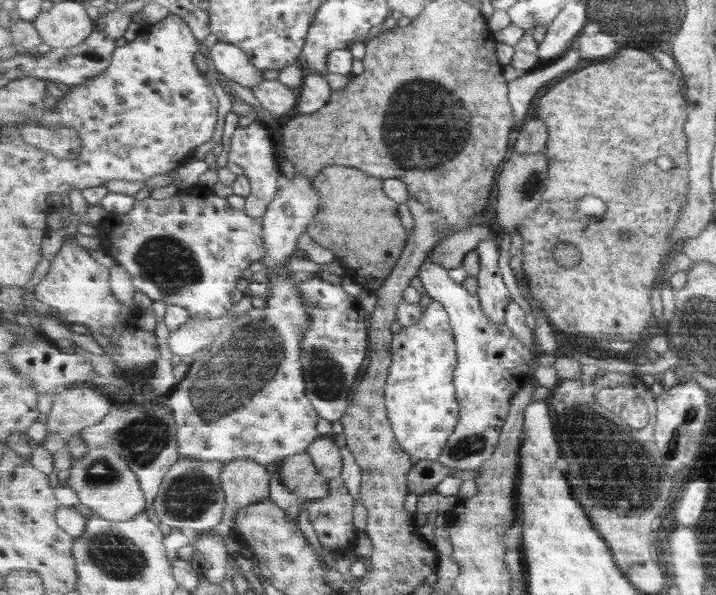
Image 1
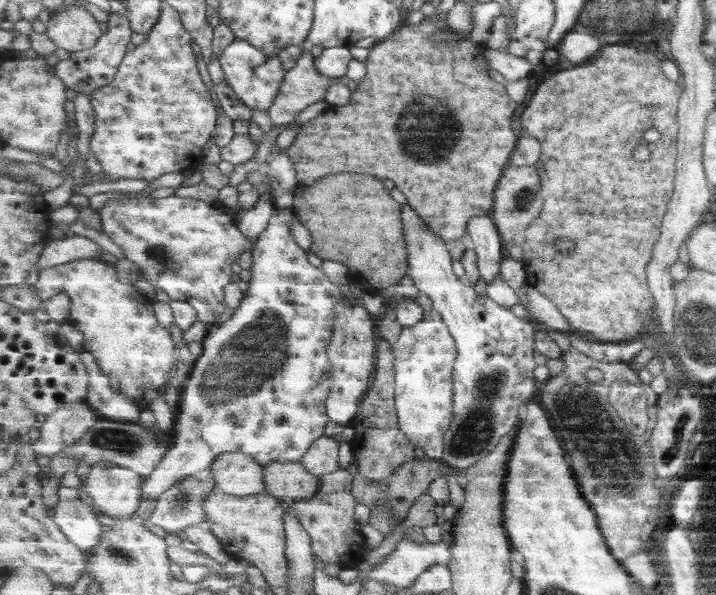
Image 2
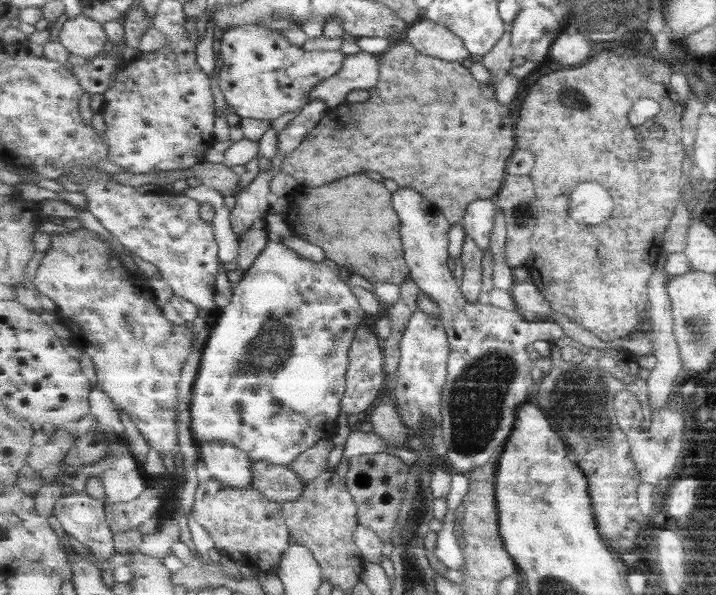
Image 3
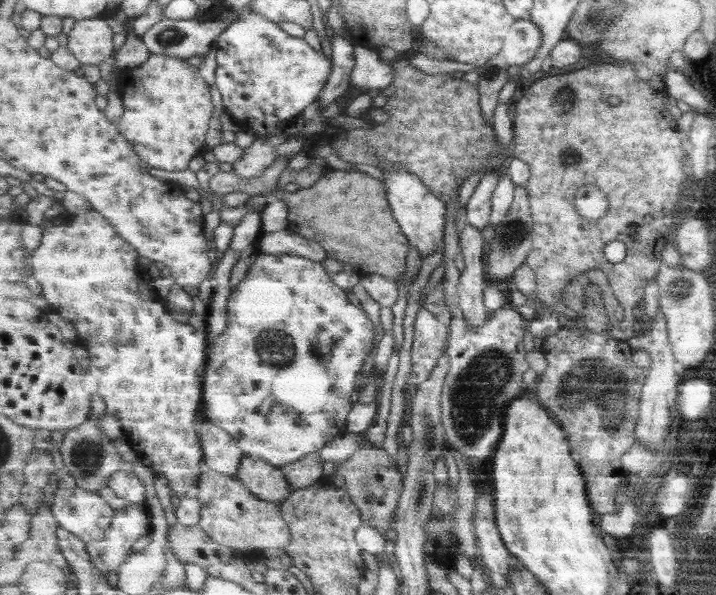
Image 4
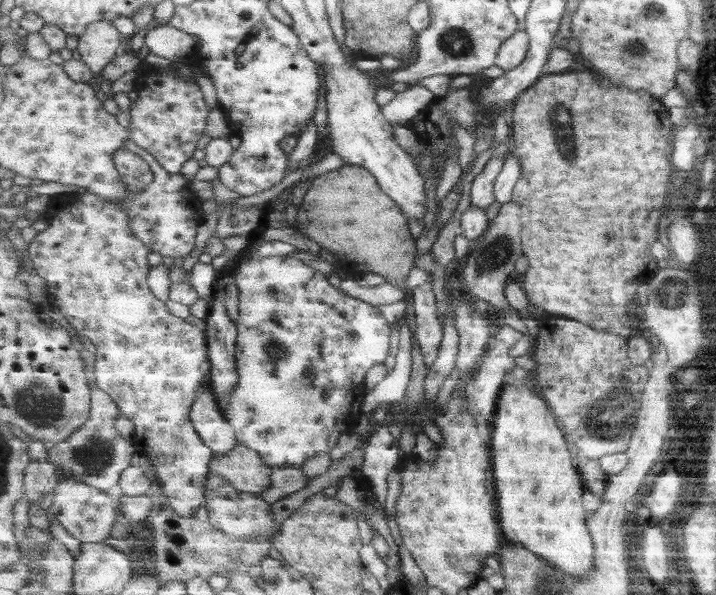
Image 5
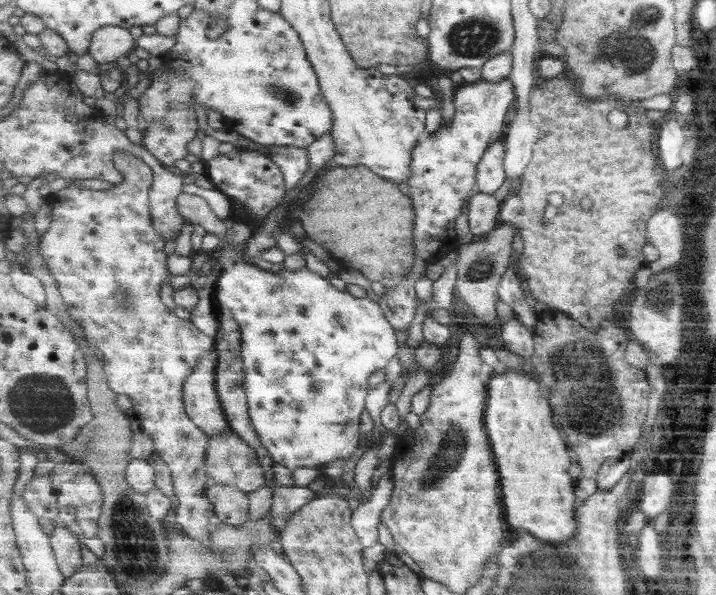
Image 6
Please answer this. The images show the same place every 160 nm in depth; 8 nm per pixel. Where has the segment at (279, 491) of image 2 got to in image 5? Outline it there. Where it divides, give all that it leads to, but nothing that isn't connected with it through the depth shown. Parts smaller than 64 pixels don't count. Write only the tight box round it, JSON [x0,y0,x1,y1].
[210,443,272,495]

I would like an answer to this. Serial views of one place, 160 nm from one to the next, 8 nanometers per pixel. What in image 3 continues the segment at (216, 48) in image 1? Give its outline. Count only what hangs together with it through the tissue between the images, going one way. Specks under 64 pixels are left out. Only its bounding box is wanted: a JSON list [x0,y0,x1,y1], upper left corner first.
[218,23,346,121]

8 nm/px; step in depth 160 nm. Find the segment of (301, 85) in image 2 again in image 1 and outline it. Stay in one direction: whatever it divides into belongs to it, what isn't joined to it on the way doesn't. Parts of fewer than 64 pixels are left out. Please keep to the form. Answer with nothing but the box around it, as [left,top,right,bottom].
[253,79,299,118]

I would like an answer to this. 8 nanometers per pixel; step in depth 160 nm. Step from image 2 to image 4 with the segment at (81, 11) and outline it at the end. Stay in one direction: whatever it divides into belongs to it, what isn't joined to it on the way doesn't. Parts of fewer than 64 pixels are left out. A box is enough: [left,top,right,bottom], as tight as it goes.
[67,17,114,65]

